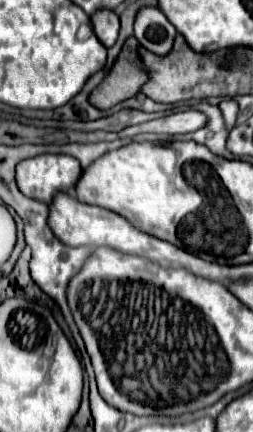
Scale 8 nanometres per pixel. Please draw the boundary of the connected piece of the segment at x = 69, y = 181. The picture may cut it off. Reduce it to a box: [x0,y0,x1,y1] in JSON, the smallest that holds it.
[16,154,80,204]

